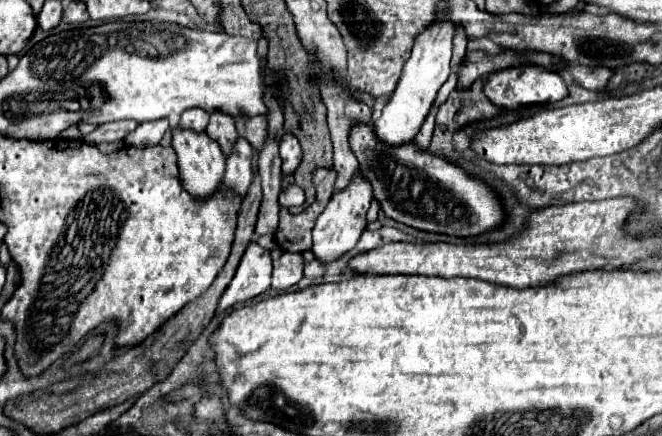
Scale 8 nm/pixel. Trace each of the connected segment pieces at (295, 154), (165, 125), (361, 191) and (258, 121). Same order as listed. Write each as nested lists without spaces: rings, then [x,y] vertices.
[[[283,135],[281,143],[279,143],[279,155],[281,155],[281,175],[289,175],[295,173],[295,169],[301,163],[301,147],[299,141],[295,141],[295,137],[291,135]]]
[[[167,119],[139,123],[137,129],[131,131],[131,133],[125,137],[125,143],[127,143],[127,145],[133,145],[133,147],[157,145],[167,129],[169,129],[169,121],[167,121]]]
[[[361,173],[355,175],[355,181],[351,181],[351,185],[343,193],[335,193],[331,197],[329,205],[319,215],[319,219],[313,227],[313,247],[311,247],[311,251],[313,251],[313,255],[319,263],[323,263],[323,265],[333,263],[357,245],[357,241],[363,233],[363,225],[367,225],[365,213],[369,209],[371,199],[373,199],[371,185],[367,183],[365,177],[361,177]]]
[[[251,117],[251,121],[237,121],[237,133],[239,137],[247,139],[251,147],[261,151],[263,143],[267,141],[267,121],[265,117]]]

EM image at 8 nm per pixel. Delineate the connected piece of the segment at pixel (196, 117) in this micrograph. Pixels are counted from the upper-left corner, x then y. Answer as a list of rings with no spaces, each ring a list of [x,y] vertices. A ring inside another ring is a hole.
[[[189,109],[179,119],[179,129],[191,129],[191,131],[205,131],[209,123],[209,113],[203,113],[201,109]]]

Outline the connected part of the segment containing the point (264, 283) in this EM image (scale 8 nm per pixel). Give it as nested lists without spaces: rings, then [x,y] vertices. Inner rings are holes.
[[[255,241],[245,249],[243,259],[235,271],[235,277],[227,285],[223,297],[219,299],[217,313],[225,309],[245,303],[257,295],[261,295],[271,285],[271,253],[259,247]]]

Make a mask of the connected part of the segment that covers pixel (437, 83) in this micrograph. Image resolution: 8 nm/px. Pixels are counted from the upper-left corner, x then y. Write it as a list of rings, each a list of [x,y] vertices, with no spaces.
[[[439,13],[427,29],[417,33],[415,43],[413,43],[413,53],[403,67],[399,85],[397,85],[395,93],[391,95],[389,103],[385,105],[381,119],[375,121],[375,135],[381,141],[391,143],[391,145],[403,145],[403,143],[413,141],[413,137],[419,133],[421,123],[425,121],[439,87],[447,81],[447,77],[451,73],[449,63],[451,63],[453,35],[455,35],[455,25],[443,13]]]

